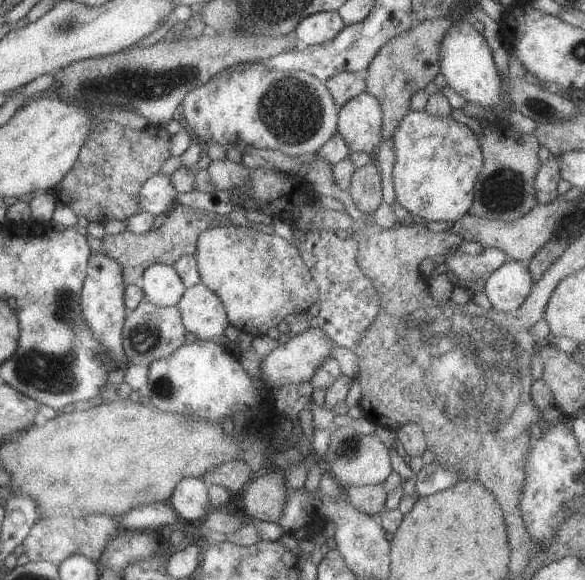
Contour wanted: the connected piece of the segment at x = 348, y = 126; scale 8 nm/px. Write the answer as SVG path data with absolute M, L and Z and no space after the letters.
M367 92L345 101L338 108L337 135L343 138L350 151L374 154L381 143L383 112L379 102Z

